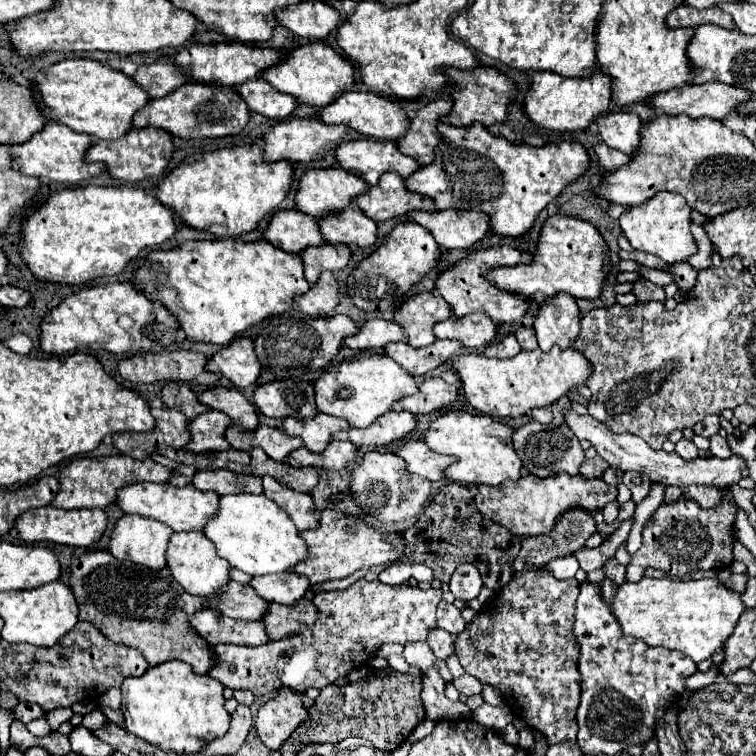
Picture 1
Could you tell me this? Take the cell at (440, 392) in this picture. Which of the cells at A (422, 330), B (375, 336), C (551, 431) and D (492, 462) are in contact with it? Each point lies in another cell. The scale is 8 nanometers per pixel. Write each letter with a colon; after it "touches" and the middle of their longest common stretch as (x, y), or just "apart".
A: apart
B: apart
C: apart
D: touches (446, 409)

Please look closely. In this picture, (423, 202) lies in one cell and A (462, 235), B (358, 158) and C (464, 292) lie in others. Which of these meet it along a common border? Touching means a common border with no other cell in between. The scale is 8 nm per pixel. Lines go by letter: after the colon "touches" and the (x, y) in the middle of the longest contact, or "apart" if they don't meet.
A: touches (421, 210)
B: touches (386, 172)
C: apart

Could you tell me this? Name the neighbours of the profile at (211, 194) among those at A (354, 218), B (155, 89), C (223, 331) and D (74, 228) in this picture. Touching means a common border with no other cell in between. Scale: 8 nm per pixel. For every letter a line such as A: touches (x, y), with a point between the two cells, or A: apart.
A: apart
B: apart
C: touches (226, 237)
D: touches (168, 208)

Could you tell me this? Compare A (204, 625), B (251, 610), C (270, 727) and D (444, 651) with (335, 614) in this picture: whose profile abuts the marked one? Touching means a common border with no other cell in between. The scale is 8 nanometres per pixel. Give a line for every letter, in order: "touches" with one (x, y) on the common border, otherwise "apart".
A: touches (241, 645)
B: apart
C: touches (288, 689)
D: touches (431, 634)

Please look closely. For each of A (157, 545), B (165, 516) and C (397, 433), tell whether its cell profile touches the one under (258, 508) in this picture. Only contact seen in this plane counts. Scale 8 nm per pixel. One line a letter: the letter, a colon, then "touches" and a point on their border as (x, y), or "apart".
A: apart
B: touches (214, 516)
C: apart

